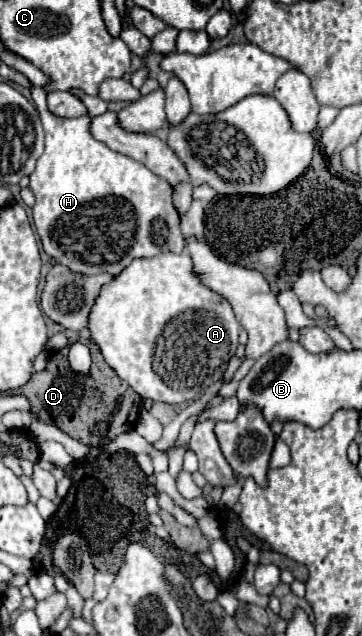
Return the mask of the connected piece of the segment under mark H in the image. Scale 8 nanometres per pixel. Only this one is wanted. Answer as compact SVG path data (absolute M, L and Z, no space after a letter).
M38 86L30 88L32 100L40 112L44 132L46 132L46 150L40 156L36 170L30 174L30 190L36 196L34 204L34 224L42 240L42 248L56 262L68 266L78 274L120 274L136 258L152 258L162 252L180 254L184 248L180 218L172 204L172 186L150 172L142 162L136 162L130 156L110 150L104 142L96 140L90 134L90 116L80 118L58 118L46 108L46 92Z

